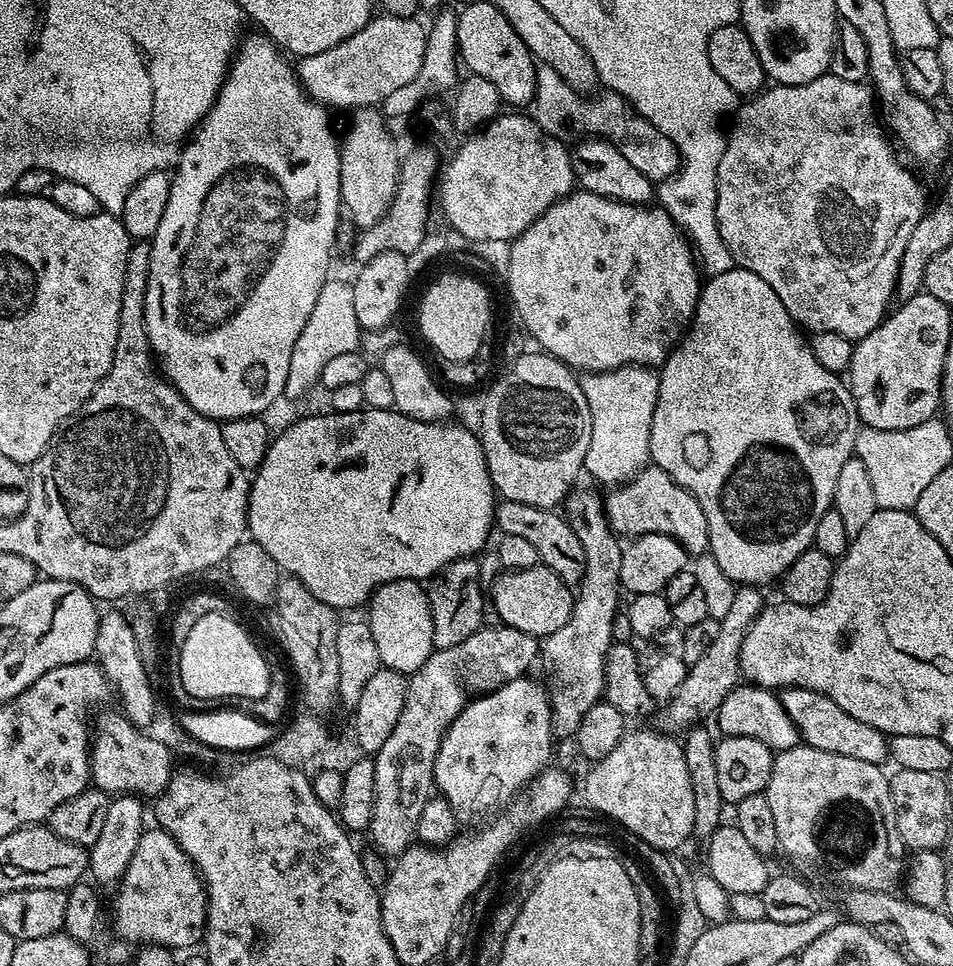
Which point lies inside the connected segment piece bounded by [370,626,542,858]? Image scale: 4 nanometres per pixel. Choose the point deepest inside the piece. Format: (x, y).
(404, 776)

